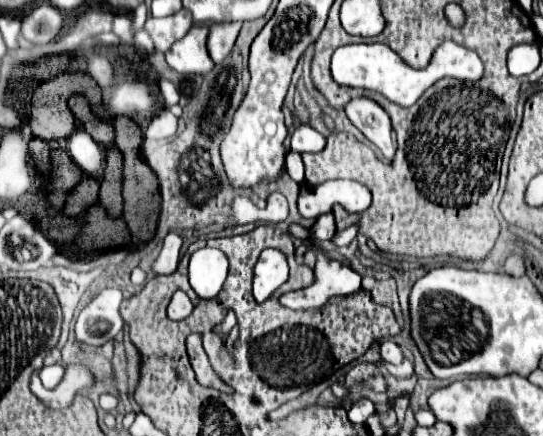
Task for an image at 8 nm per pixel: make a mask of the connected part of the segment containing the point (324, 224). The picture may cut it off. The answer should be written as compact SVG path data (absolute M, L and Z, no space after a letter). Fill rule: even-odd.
M333 213L319 215L315 219L315 225L311 227L311 237L319 239L319 241L331 241L333 235L335 235L335 219L333 219Z

